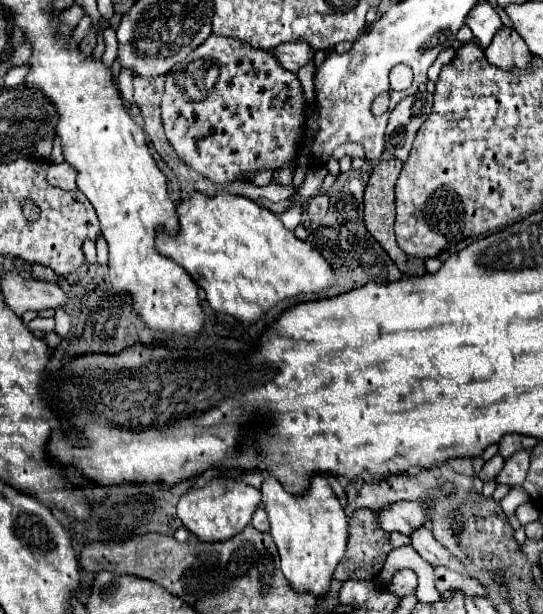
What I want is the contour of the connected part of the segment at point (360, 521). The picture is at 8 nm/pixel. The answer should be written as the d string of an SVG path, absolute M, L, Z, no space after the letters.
M355 510L349 520L349 528L351 536L347 542L347 552L335 570L335 578L375 578L381 572L387 554L393 550L389 542L391 534L383 532L373 510Z

